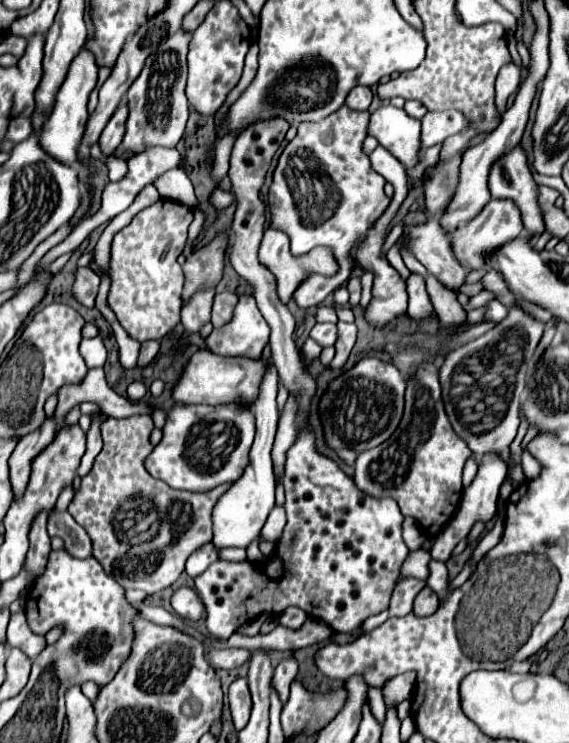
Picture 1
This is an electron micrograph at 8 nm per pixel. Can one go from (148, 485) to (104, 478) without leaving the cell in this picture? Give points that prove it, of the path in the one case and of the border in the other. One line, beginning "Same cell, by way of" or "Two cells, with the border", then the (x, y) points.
Same cell, by way of (123, 493)

